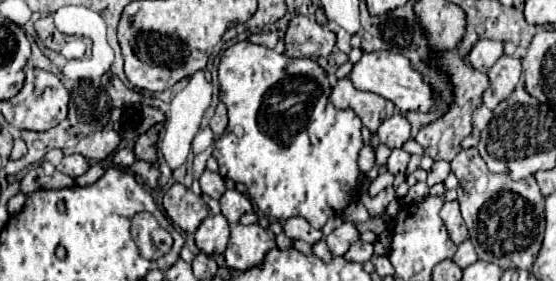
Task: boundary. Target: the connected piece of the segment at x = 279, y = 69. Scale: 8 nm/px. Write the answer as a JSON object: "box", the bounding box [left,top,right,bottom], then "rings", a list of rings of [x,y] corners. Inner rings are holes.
{"box":[213,40,363,228],"rings":[[[249,40],[227,48],[219,62],[219,98],[227,106],[229,124],[223,136],[215,142],[213,156],[219,162],[219,174],[247,186],[251,202],[267,218],[285,222],[301,216],[313,228],[323,228],[331,216],[357,198],[359,168],[357,154],[363,148],[361,120],[353,110],[327,110],[331,84],[327,72],[311,58],[289,58]],[[241,126],[243,136],[237,138],[233,128]]]}

